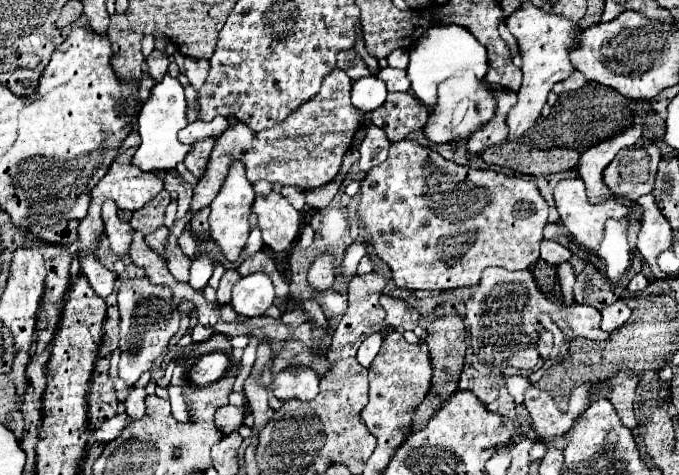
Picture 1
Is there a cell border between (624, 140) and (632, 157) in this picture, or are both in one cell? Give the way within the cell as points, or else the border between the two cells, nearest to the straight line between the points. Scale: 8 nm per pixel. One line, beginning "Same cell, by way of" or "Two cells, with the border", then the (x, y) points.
Two cells, with the border (620, 154), (622, 149), (635, 145)

